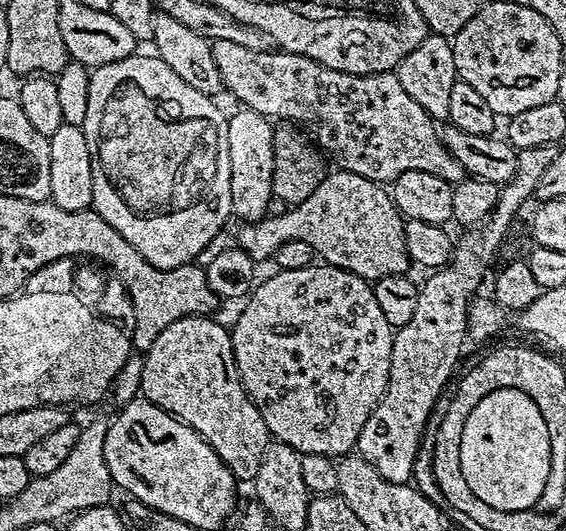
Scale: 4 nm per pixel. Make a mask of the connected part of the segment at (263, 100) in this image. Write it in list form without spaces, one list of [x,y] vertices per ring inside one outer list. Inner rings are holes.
[[[216,41],[212,44],[211,54],[217,63],[217,71],[221,71],[224,89],[235,96],[236,102],[265,118],[291,121],[299,126],[331,161],[333,159],[339,164],[336,166],[342,172],[361,175],[380,183],[396,181],[405,175],[405,171],[427,171],[429,175],[450,183],[464,180],[464,169],[443,145],[436,122],[427,114],[425,107],[416,103],[406,93],[405,87],[401,87],[398,72],[358,77],[352,73],[326,69],[318,62],[296,53],[262,53],[259,49],[251,48],[250,44],[242,45],[232,41]]]

